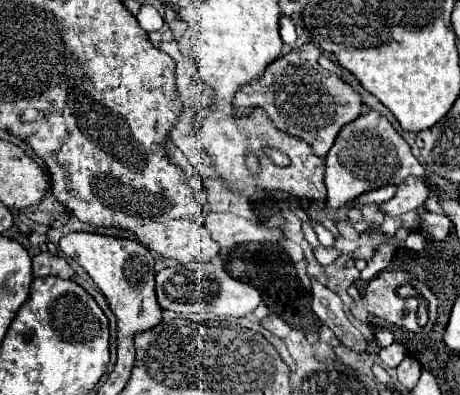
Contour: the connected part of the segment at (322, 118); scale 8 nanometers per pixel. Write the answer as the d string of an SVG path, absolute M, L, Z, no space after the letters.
M306 44L272 62L264 76L256 80L256 84L250 84L244 88L244 92L234 96L232 106L236 116L248 114L248 108L262 108L280 130L300 136L314 148L316 156L324 158L332 148L338 132L362 114L362 104L360 96L356 96L348 84L344 86L340 80L336 80L336 76L324 74L318 58L320 50L314 44Z

